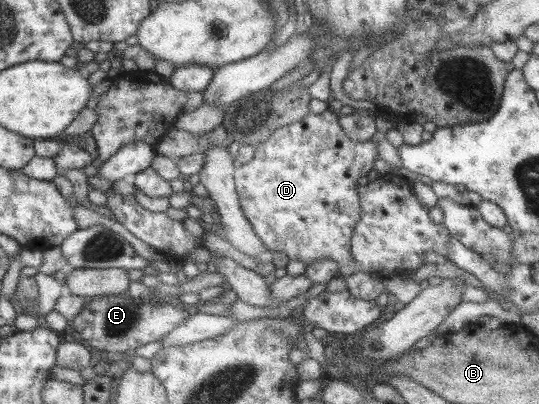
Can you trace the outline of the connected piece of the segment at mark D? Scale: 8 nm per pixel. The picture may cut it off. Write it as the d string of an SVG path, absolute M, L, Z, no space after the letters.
M330 109L321 114L312 112L301 122L277 129L267 142L256 147L251 162L237 167L235 179L243 213L268 250L285 251L291 260L298 260L306 267L329 258L337 262L339 274L350 275L357 271L350 256L352 235L360 220L360 200L355 186L357 178L371 171L373 162L378 158L378 144L370 140L355 142L347 138L338 124L338 117Z

